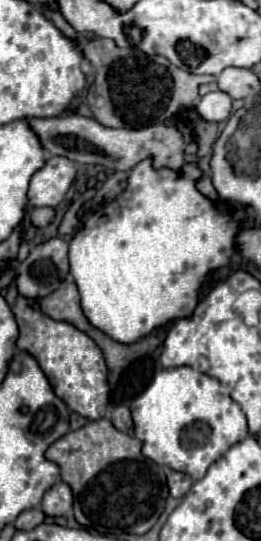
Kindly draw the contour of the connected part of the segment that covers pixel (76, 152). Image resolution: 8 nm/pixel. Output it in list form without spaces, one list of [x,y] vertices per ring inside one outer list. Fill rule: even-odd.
[[[62,115],[46,119],[26,119],[30,129],[38,135],[42,149],[48,155],[64,155],[76,163],[94,163],[112,167],[114,171],[130,171],[136,163],[146,157],[154,159],[154,167],[172,167],[180,169],[184,163],[184,139],[176,127],[166,123],[156,123],[144,129],[112,129],[100,125],[92,117],[80,115]]]

